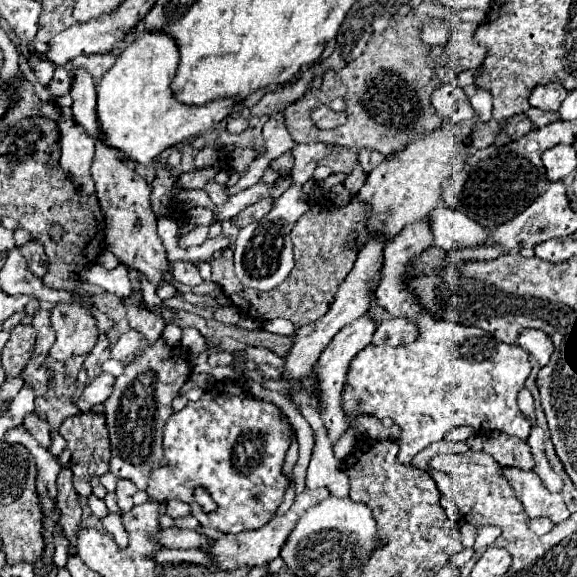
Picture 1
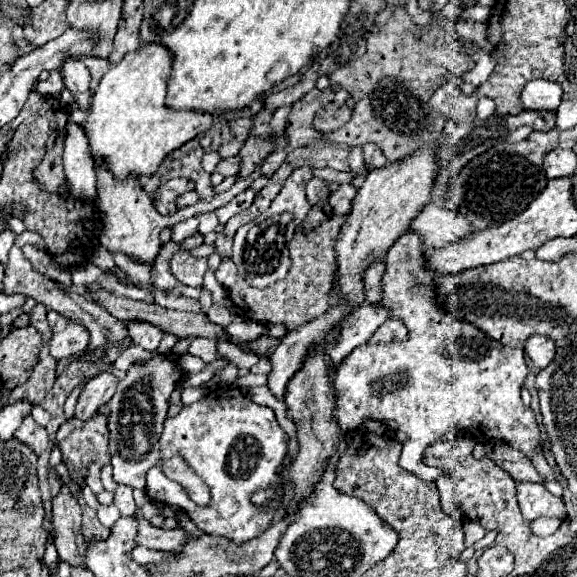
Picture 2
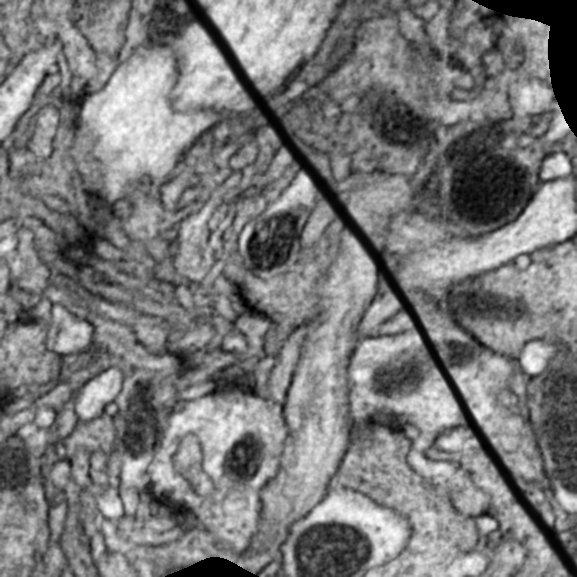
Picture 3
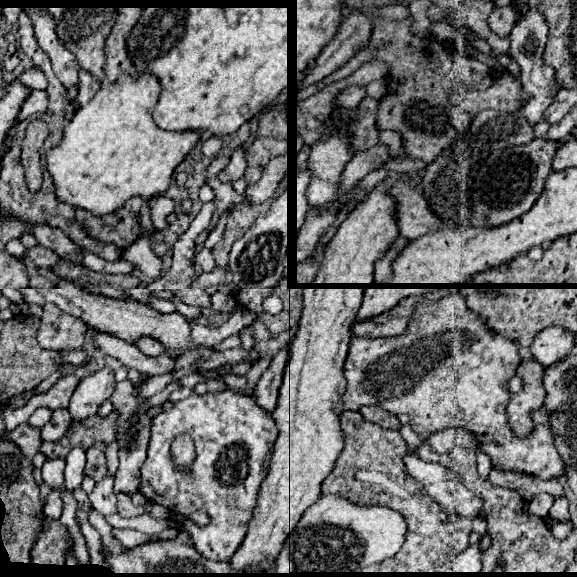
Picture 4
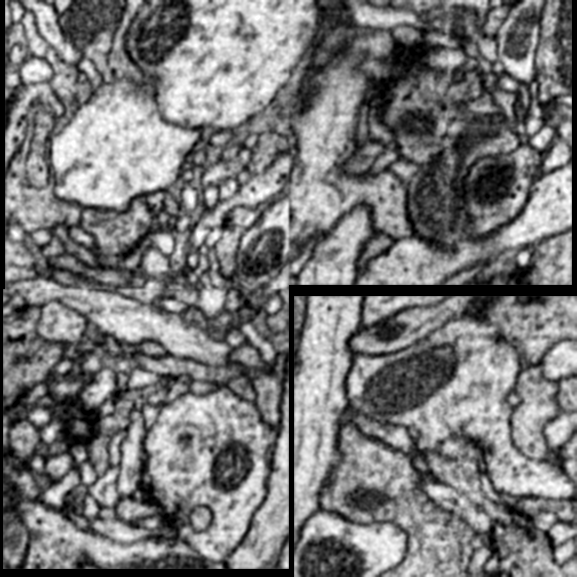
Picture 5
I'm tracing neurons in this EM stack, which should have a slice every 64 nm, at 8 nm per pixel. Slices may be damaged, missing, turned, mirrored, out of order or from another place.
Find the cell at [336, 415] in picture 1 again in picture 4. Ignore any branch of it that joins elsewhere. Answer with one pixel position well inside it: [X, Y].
[441, 260]

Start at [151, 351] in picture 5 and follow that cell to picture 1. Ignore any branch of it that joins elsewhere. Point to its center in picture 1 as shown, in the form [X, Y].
[150, 325]

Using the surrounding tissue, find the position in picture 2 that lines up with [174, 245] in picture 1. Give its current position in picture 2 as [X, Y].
[174, 245]

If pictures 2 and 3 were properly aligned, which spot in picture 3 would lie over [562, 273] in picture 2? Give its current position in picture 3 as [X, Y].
[556, 277]

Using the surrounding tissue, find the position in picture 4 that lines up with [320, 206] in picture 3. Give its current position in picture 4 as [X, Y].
[315, 209]

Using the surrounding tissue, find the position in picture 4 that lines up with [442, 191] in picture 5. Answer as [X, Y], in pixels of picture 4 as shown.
[455, 189]

